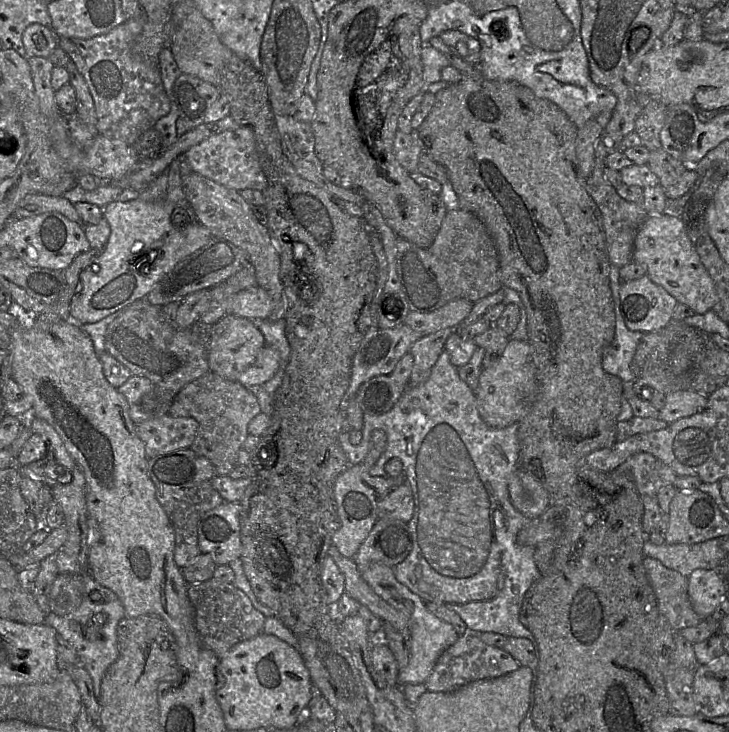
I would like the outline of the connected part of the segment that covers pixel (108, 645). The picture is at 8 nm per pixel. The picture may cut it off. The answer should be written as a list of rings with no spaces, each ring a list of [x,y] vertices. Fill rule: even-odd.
[[[82,572],[84,596],[80,606],[66,616],[57,616],[53,613],[45,617],[44,624],[54,628],[56,633],[66,640],[77,652],[80,665],[90,675],[95,696],[99,701],[102,678],[119,655],[117,626],[125,618],[125,610],[118,597],[109,589],[102,587],[89,572]],[[99,592],[102,599],[94,602],[90,595]]]

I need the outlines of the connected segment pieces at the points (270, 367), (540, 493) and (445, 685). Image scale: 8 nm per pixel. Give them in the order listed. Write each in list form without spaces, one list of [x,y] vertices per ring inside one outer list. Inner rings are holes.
[[[265,345],[258,353],[255,362],[240,373],[238,381],[246,387],[259,387],[270,380],[280,366],[279,352]]]
[[[517,470],[508,483],[511,503],[524,516],[534,519],[551,506],[551,497],[545,486],[533,475]]]
[[[477,634],[459,636],[438,658],[433,671],[424,683],[431,692],[451,692],[473,681],[496,678],[517,670],[520,667],[504,649],[487,645]]]

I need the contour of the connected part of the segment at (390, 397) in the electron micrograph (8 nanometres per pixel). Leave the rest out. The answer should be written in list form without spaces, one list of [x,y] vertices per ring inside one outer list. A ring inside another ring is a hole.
[[[408,352],[391,373],[375,376],[363,383],[355,396],[363,413],[378,415],[391,410],[408,387],[413,364],[413,355]]]

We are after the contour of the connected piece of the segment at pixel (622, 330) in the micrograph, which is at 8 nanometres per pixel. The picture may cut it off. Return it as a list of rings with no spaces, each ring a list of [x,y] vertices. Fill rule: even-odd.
[[[610,262],[609,280],[614,302],[615,336],[612,343],[603,352],[602,367],[605,372],[618,377],[624,384],[630,385],[633,381],[631,362],[645,333],[629,330],[623,320],[620,311],[622,280],[619,276],[619,269]]]

